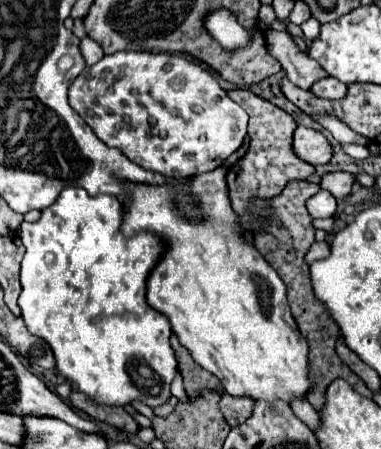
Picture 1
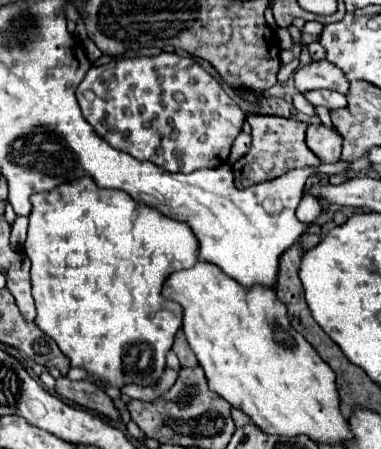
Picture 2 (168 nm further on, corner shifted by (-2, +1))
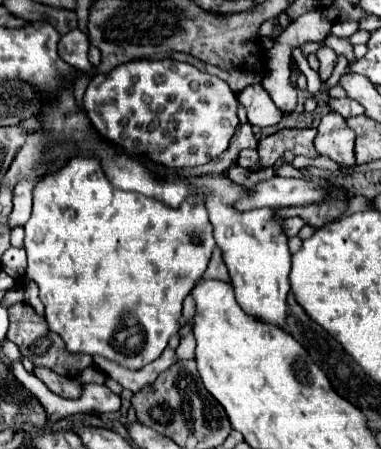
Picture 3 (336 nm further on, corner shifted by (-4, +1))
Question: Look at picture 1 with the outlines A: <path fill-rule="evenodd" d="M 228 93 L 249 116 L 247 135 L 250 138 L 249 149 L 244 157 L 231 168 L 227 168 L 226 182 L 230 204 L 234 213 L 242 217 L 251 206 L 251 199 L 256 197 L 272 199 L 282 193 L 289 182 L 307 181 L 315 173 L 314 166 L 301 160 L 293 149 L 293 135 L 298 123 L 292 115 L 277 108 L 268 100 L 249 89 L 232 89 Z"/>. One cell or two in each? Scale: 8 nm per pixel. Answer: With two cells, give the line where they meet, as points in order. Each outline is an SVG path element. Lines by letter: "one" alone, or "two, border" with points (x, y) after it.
A: one

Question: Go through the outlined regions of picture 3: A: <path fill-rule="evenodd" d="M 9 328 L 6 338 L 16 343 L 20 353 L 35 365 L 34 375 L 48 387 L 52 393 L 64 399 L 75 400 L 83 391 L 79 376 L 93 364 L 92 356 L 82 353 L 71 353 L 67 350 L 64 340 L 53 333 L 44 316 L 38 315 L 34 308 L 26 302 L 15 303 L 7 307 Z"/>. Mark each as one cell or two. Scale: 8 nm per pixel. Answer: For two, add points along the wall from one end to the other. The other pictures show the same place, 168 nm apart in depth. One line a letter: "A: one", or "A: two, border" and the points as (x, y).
A: two, border (35, 367), (45, 366), (64, 376), (78, 378)

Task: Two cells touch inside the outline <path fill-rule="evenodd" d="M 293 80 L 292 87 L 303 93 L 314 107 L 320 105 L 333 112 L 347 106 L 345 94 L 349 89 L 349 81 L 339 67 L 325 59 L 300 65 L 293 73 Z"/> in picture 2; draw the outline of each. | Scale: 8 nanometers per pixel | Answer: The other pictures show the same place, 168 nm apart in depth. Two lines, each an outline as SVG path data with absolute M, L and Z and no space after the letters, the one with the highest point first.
M325 59L313 60L309 65L300 65L293 73L293 88L304 93L315 89L332 89L347 94L349 81L344 72Z
M315 89L312 91L305 91L304 98L308 102L312 103L314 107L318 105L326 107L331 112L335 109L341 109L347 106L347 100L345 94L340 94L339 91L334 91L332 89Z

